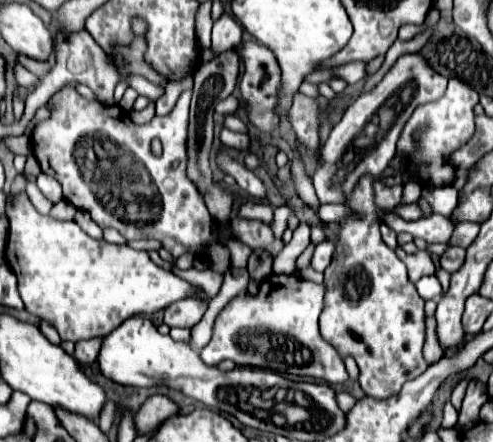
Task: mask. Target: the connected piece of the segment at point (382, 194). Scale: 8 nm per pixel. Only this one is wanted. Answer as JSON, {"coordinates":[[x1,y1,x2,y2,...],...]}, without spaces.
{"coordinates":[[375,181,375,189,377,189,377,207,381,211,391,211,399,205,401,199,401,187,381,187,379,181]]}

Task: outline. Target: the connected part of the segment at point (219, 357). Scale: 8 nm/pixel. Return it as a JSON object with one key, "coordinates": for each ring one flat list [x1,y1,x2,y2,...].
{"coordinates":[[269,275,261,283,257,297,237,295,219,313,213,325,211,341,201,349,207,365,231,359,237,365,267,367,279,373,321,379,329,385,341,385,349,379,339,351,319,333,319,315,323,311,325,285,295,277]]}

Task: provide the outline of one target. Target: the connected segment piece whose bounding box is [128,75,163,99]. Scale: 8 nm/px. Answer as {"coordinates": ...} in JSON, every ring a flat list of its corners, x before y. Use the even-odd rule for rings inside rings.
{"coordinates":[[129,75,128,84,137,91,138,95,145,96,149,99,157,99,157,97,163,95,163,87,155,87,145,77,139,77,139,75]]}

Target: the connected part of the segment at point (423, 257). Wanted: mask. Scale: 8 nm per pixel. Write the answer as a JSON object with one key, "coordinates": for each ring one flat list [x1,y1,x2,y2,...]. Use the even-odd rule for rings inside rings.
{"coordinates":[[397,247,395,253,401,257,401,261,405,261,407,269,409,269,409,281,411,283,415,283,417,279,421,279,423,275,435,273,435,265,433,265,433,261,431,261,431,257,429,257,427,251,417,251,415,255,409,255,401,247]]}

